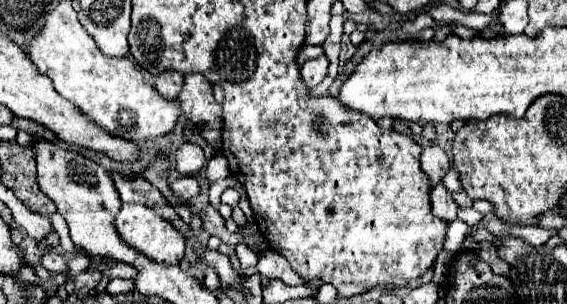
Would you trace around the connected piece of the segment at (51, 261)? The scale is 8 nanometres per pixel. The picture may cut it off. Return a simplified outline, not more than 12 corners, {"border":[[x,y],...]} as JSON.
{"border":[[57,252],[41,258],[43,268],[59,274],[67,270],[65,258]]}

